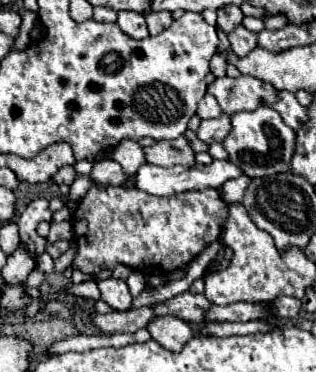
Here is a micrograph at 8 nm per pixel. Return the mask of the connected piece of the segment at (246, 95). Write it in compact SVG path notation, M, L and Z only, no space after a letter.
M239 75L235 79L221 77L209 85L209 93L215 95L223 113L233 115L237 111L253 111L261 105L273 105L279 91L253 75Z

